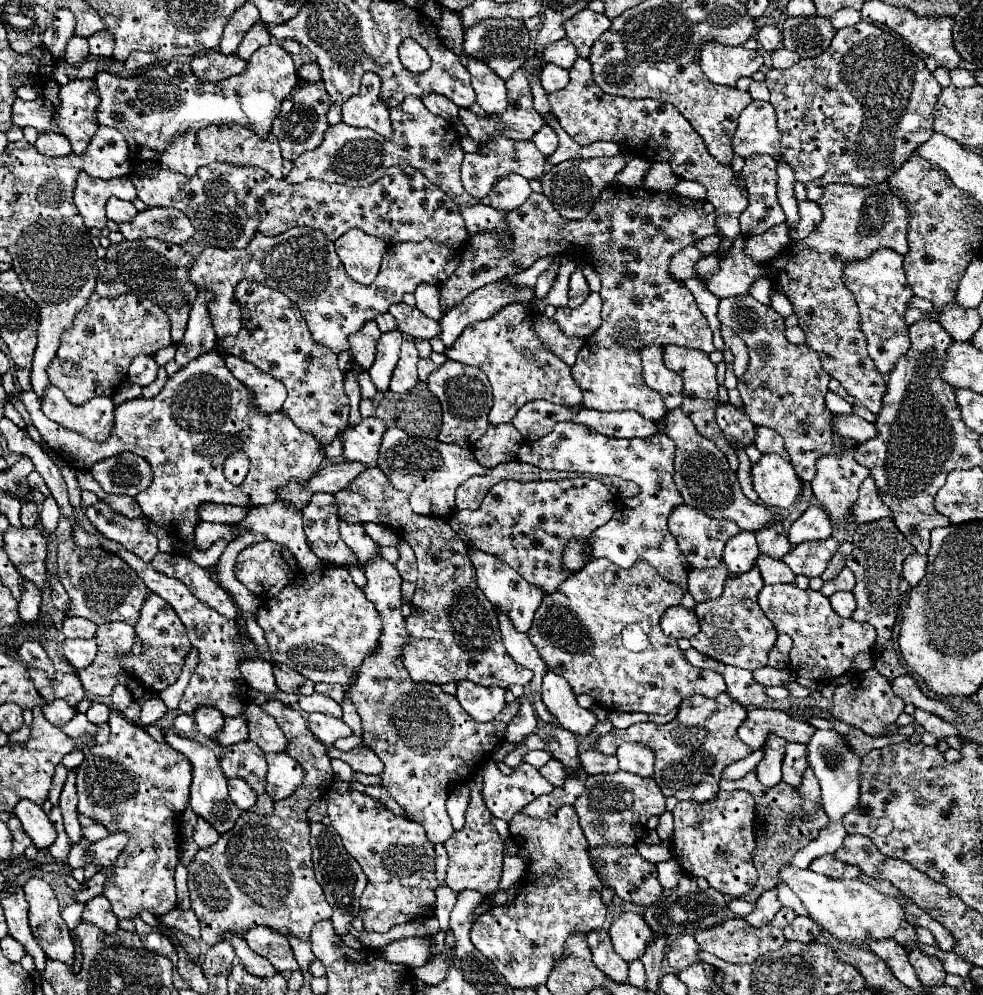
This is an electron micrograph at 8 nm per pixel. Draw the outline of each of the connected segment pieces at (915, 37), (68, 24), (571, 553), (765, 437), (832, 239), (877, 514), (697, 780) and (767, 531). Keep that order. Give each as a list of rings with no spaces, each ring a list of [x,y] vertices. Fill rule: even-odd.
[[[867,2],[861,8],[863,20],[865,22],[875,22],[875,24],[885,24],[889,26],[893,32],[901,34],[905,40],[909,40],[911,44],[915,44],[921,52],[925,52],[927,56],[933,56],[937,60],[939,68],[945,70],[953,70],[959,68],[959,64],[963,62],[963,58],[959,56],[959,52],[953,46],[953,18],[937,18],[937,20],[929,20],[929,18],[919,18],[913,12],[905,10],[905,8],[895,8],[883,2]]]
[[[59,8],[55,12],[51,26],[45,30],[45,36],[43,36],[43,44],[53,54],[55,60],[65,58],[65,44],[73,36],[73,28],[75,28],[75,18],[73,18],[71,10]]]
[[[569,544],[569,548],[565,550],[565,560],[563,560],[563,564],[565,564],[565,568],[569,568],[569,570],[581,570],[583,566],[585,566],[585,558],[581,558],[581,552],[583,552],[583,548],[579,546],[579,544]]]
[[[759,426],[757,428],[757,440],[755,440],[755,446],[761,454],[781,454],[783,458],[789,458],[785,446],[783,446],[783,440],[781,436],[777,436],[777,432],[765,428],[765,426]]]
[[[829,184],[823,198],[817,202],[823,210],[823,222],[803,240],[791,242],[783,252],[767,262],[755,262],[745,250],[745,238],[737,236],[727,256],[721,256],[719,270],[707,280],[707,288],[721,300],[731,296],[749,294],[759,278],[769,278],[773,288],[783,292],[799,318],[799,326],[807,336],[807,346],[819,352],[821,364],[831,378],[837,378],[843,388],[855,396],[873,414],[881,412],[883,396],[887,390],[885,376],[877,372],[867,352],[867,340],[859,322],[859,308],[853,294],[843,284],[843,268],[849,260],[865,260],[881,248],[895,250],[905,256],[907,242],[907,212],[901,200],[889,190],[887,184],[879,186],[849,186]]]
[[[869,476],[859,488],[859,498],[857,498],[857,504],[853,506],[853,522],[865,524],[865,522],[885,518],[889,514],[891,514],[889,506],[883,504],[875,480]]]
[[[725,692],[719,694],[717,698],[707,698],[707,696],[701,696],[701,694],[693,694],[693,696],[687,696],[687,698],[681,702],[679,714],[677,714],[677,718],[675,718],[673,722],[663,724],[663,726],[661,726],[661,724],[649,724],[649,722],[647,722],[647,724],[633,724],[633,726],[629,726],[627,730],[617,730],[617,728],[613,728],[609,734],[601,736],[601,738],[595,742],[593,748],[599,750],[599,752],[603,752],[603,754],[607,754],[607,756],[611,756],[611,754],[617,752],[617,746],[619,746],[621,742],[631,742],[631,744],[647,746],[647,748],[653,750],[653,754],[655,754],[655,774],[653,774],[653,778],[655,778],[655,782],[657,782],[657,786],[661,788],[661,792],[663,792],[665,798],[675,796],[677,800],[707,802],[707,800],[711,800],[711,798],[717,794],[717,790],[719,790],[721,772],[723,772],[729,764],[733,764],[733,762],[737,762],[737,760],[741,760],[741,758],[745,758],[745,756],[749,756],[749,754],[753,752],[753,748],[747,746],[745,742],[741,742],[741,738],[737,736],[737,728],[739,728],[739,724],[745,720],[745,716],[747,716],[747,710],[745,710],[741,704],[737,704],[735,700],[731,700]],[[679,728],[683,728],[683,736],[675,736],[675,732],[677,732]]]
[[[773,520],[765,528],[757,530],[755,536],[759,542],[759,550],[771,558],[781,560],[791,550],[789,540],[787,540],[787,532],[785,532],[781,520]]]

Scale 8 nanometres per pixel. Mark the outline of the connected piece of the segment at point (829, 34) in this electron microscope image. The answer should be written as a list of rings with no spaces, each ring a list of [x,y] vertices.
[[[825,16],[787,18],[783,24],[783,46],[797,52],[801,58],[821,56],[835,36],[835,28]]]

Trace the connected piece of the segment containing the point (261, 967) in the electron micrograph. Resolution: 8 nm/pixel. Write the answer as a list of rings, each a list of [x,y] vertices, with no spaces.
[[[229,934],[227,938],[229,938],[229,942],[233,944],[237,958],[243,962],[243,966],[247,968],[249,974],[261,976],[261,978],[269,978],[269,976],[275,976],[275,974],[277,974],[277,970],[273,968],[273,964],[269,964],[269,960],[265,960],[263,956],[257,956],[257,954],[245,944],[243,938],[239,938],[239,936],[235,936],[235,934]]]

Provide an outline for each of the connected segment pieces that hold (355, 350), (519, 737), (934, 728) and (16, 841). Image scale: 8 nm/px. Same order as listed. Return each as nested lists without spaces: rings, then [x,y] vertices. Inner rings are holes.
[[[375,320],[365,322],[365,326],[349,338],[351,354],[353,354],[355,362],[363,370],[369,370],[371,368],[371,364],[375,360],[375,350],[377,350],[377,340],[379,338],[381,338],[381,330],[377,328]]]
[[[521,696],[521,706],[519,706],[519,712],[517,716],[509,722],[506,732],[503,738],[506,742],[520,743],[527,735],[534,732],[537,726],[537,717],[535,715],[535,710],[529,702],[527,696]]]
[[[915,710],[915,722],[917,724],[921,724],[927,732],[931,732],[931,734],[935,734],[939,740],[943,740],[943,738],[947,738],[947,736],[957,736],[959,734],[959,730],[953,726],[953,724],[949,724],[947,720],[943,720],[943,718],[939,718],[939,716],[935,716],[935,714],[931,714],[931,712],[925,712],[925,710]]]
[[[11,818],[11,820],[7,822],[7,826],[9,826],[11,834],[13,834],[13,854],[11,854],[11,860],[13,860],[13,858],[17,858],[19,854],[23,854],[27,846],[31,846],[31,840],[29,840],[29,836],[25,834],[25,830],[21,828],[21,824],[19,824],[17,818]]]

